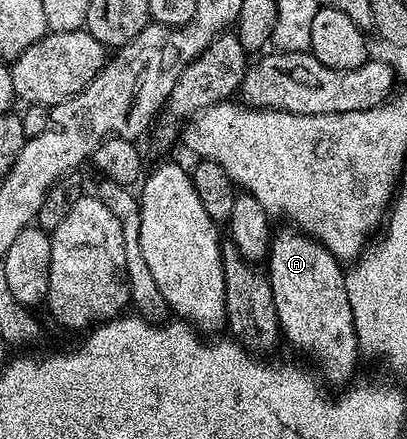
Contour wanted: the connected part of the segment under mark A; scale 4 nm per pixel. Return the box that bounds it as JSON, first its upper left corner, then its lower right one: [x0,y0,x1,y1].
[265,227,361,386]

